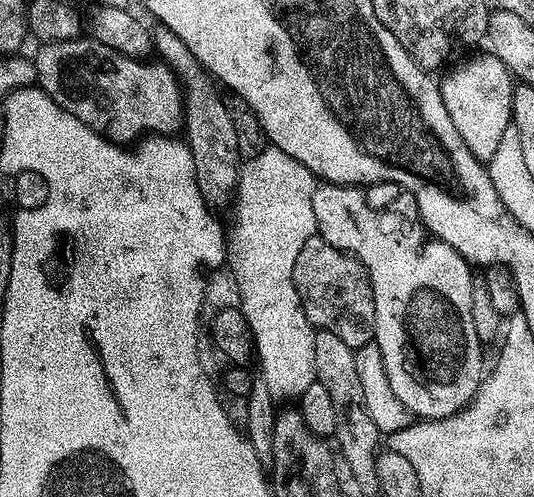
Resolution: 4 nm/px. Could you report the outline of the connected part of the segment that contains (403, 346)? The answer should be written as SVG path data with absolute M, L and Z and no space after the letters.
M320 181L313 188L313 216L315 217L315 229L318 237L324 238L333 248L345 250L352 254L359 263L367 269L367 274L371 277L371 291L373 292L373 304L375 305L375 336L373 341L381 348L381 369L389 376L389 385L393 387L393 393L397 395L397 400L405 404L405 408L416 419L427 418L426 420L438 420L447 418L451 414L458 414L479 391L479 383L485 377L485 366L483 370L483 350L484 343L479 341L477 331L473 329L473 292L471 291L472 267L453 248L442 244L435 246L423 246L425 230L422 225L410 222L403 214L394 214L391 210L374 210L367 203L367 198L362 189L354 186L342 186L336 182Z

